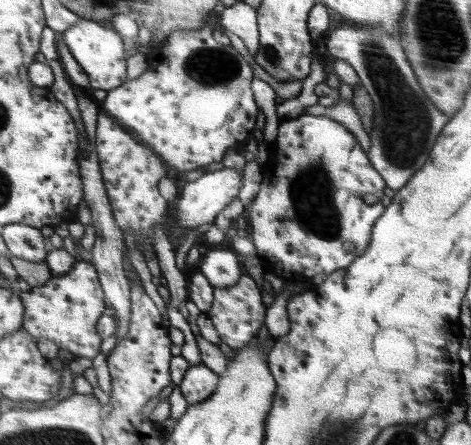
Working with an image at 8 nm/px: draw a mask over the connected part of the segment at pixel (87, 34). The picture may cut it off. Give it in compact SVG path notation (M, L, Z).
M83 18L74 28L65 32L66 44L87 70L92 80L91 87L96 90L112 90L126 82L126 46L122 44L122 37L114 28L104 26L103 21Z

